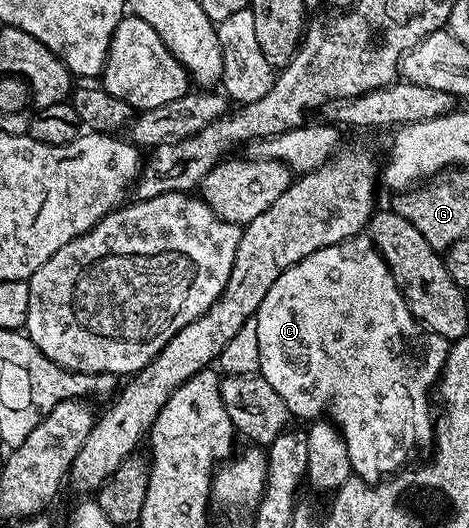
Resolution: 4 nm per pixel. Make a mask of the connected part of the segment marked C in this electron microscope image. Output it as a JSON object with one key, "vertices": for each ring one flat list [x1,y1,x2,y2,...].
{"vertices":[[361,232,355,238,348,238,333,246,322,248,310,256,306,256,298,264,286,268,274,284,270,284,270,292,262,300,255,319,256,331,258,332,258,356,260,357,260,377,286,400,286,408,289,415,307,420,316,420,327,415,338,427,342,440,346,440,346,452,350,452,350,464,355,477,370,483,377,483,385,476,391,476,405,465,404,462,412,454,415,446,424,446,434,438,434,414,428,411,428,386,435,387,442,371,444,361,448,358,449,339,438,336,433,330,426,329,420,321,410,312,408,302,404,294,396,287,396,281,392,270,386,264,386,260,380,254,380,249,372,241,367,233]]}

